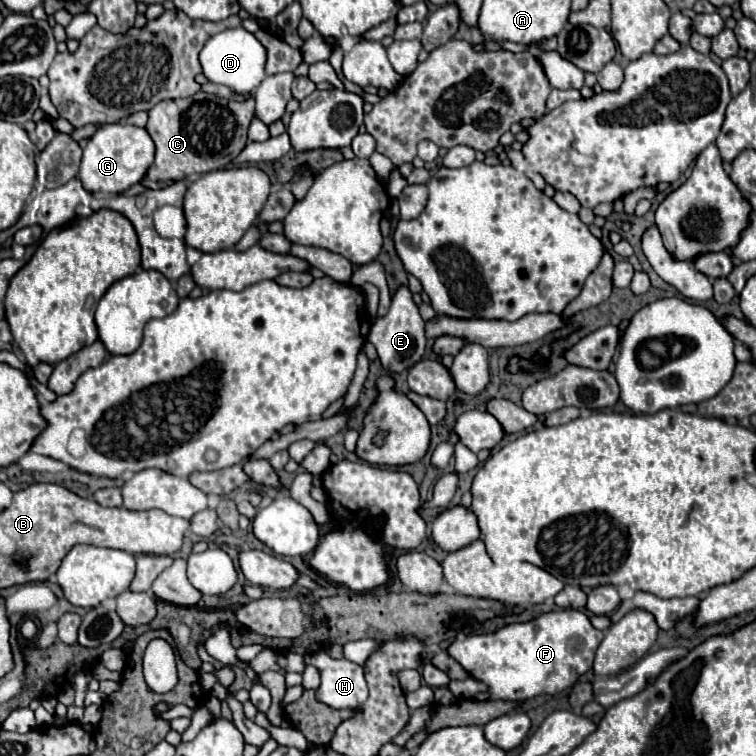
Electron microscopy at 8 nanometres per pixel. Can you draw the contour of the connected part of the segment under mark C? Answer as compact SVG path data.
M205 91L185 99L167 99L149 111L147 133L155 141L155 167L163 181L179 181L191 173L209 173L229 167L247 143L247 127L253 119L253 99L229 101Z

